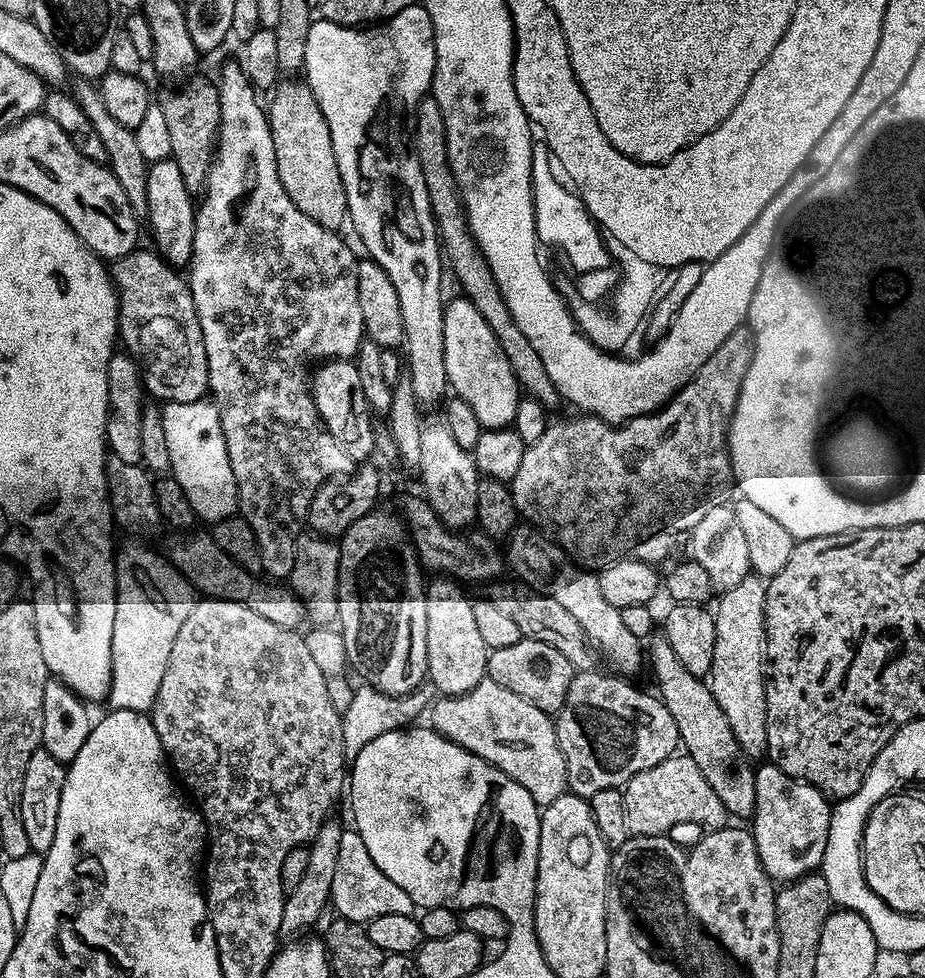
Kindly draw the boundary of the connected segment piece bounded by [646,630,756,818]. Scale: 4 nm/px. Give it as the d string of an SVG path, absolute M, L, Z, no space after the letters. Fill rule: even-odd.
M663 630L653 631L647 637L646 658L652 662L652 672L656 675L657 686L660 687L659 699L664 701L666 710L670 710L674 726L678 726L683 751L696 763L698 770L702 770L702 778L710 782L714 794L722 798L722 806L726 806L729 817L751 817L756 809L756 768L749 756L738 746L738 738L734 738L734 730L730 730L730 722L726 722L722 706L714 702L711 687L701 677L690 674L690 670L686 670L682 662L678 662Z

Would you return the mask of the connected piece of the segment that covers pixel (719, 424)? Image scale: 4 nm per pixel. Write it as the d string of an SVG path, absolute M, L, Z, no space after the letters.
M741 326L738 330L734 330L734 334L730 334L730 338L726 338L726 342L722 342L722 346L718 346L718 350L714 350L714 354L710 354L710 358L704 363L702 370L698 370L696 377L658 411L633 420L625 420L624 423L618 425L608 424L596 416L587 414L576 414L573 420L560 420L557 424L556 421L549 423L546 434L542 434L542 438L538 438L538 442L525 447L522 462L518 466L518 474L514 474L514 478L510 481L517 513L523 519L525 516L528 519L525 521L529 525L535 526L539 531L547 534L556 541L559 547L564 549L569 557L575 558L577 561L616 561L625 554L631 553L641 540L647 540L649 536L667 528L676 534L687 533L696 527L711 509L723 505L728 500L728 491L733 491L732 463L728 457L728 423L732 421L738 394L742 390L742 382L746 378L746 370L751 361L752 334L747 327Z

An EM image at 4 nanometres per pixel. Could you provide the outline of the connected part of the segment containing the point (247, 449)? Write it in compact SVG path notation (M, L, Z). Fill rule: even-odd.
M263 103L259 104L256 108L220 108L220 132L216 136L216 151L212 157L212 165L208 167L208 178L204 186L202 199L204 199L204 201L199 201L196 209L196 233L194 234L194 246L192 247L192 263L189 264L186 269L186 279L188 282L188 288L192 292L192 297L194 298L194 306L196 307L196 313L198 314L198 322L202 326L202 338L204 339L206 358L208 359L208 387L210 389L210 396L215 403L216 409L220 411L222 434L226 438L226 450L230 454L230 466L228 468L234 470L238 512L250 526L250 530L254 530L256 542L261 551L259 563L262 565L262 568L264 564L265 570L268 571L270 575L284 576L284 578L288 578L292 575L292 567L296 561L295 555L293 555L292 551L294 545L297 543L298 537L301 535L301 533L299 534L300 523L305 523L308 510L312 506L312 500L316 497L316 491L330 480L347 476L354 468L354 462L350 458L350 454L346 454L346 450L342 450L338 446L338 442L334 442L334 438L326 430L326 426L318 414L316 404L312 401L312 394L310 391L310 367L308 368L308 364L313 363L312 365L315 365L317 362L323 362L326 360L352 360L358 352L360 344L365 341L366 337L364 334L364 323L362 322L362 310L358 306L358 256L355 256L355 254L352 253L351 246L340 237L341 233L339 231L331 228L323 228L322 226L318 226L318 222L314 222L314 218L306 218L306 214L302 214L302 210L298 210L298 206L294 206L290 194L286 194L286 190L278 178L278 166L276 165L276 159L274 158L274 138L272 137L272 131L268 125L268 113Z

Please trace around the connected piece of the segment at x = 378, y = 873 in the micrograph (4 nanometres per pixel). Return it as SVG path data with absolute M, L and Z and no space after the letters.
M345 830L338 842L338 862L334 869L334 886L332 887L331 907L336 907L335 915L352 920L356 924L367 925L369 920L382 914L413 915L414 905L410 894L398 886L398 882L390 882L378 866L374 866L374 858L370 858L370 850L366 850L366 842L355 830Z

